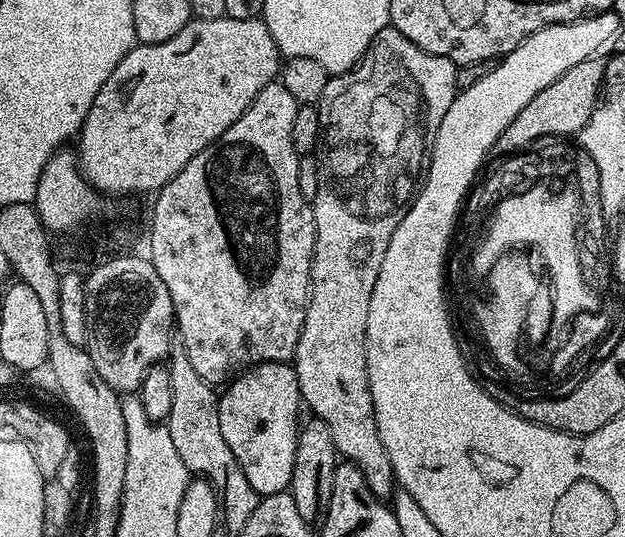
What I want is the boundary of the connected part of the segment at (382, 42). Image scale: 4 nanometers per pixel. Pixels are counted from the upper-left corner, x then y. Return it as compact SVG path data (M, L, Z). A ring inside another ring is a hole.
M386 28L375 36L375 40L371 40L367 52L353 69L330 77L327 88L323 88L323 96L315 103L321 129L317 168L319 188L317 195L311 199L317 247L313 249L309 277L309 304L305 307L299 344L291 362L297 371L302 403L308 409L310 406L315 417L327 424L338 455L344 461L357 465L371 492L382 500L394 493L395 479L391 460L387 460L387 448L383 448L383 440L379 440L379 428L375 424L365 355L367 312L371 308L371 292L375 292L375 280L379 276L387 244L391 244L395 228L399 228L403 216L417 197L429 169L439 124L443 124L447 108L451 108L459 93L457 74L459 67L450 58L423 52L423 48L411 44L407 36Z

